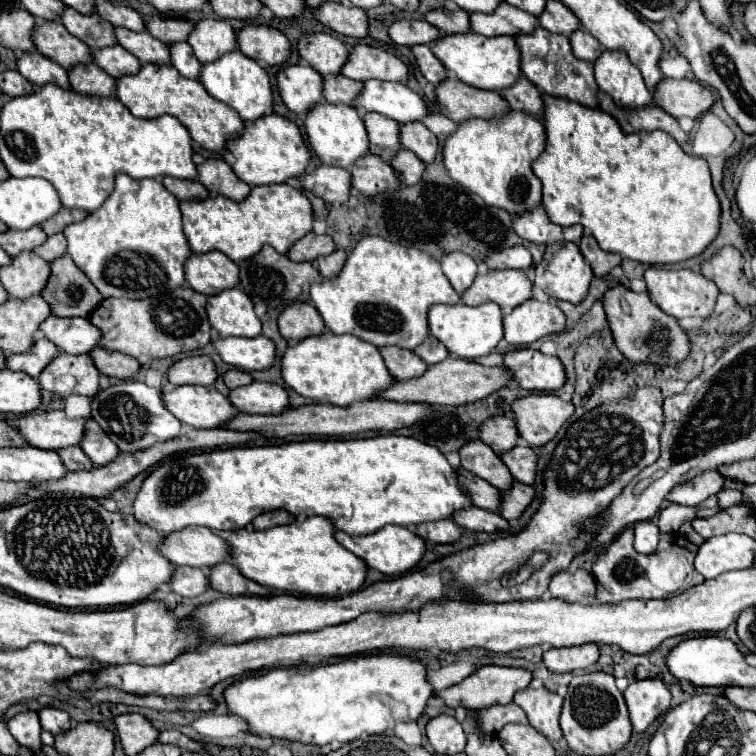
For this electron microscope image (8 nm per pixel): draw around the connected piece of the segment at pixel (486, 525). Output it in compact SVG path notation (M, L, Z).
M478 507L460 509L452 515L452 519L454 519L456 525L460 525L464 529L472 529L472 531L496 533L496 531L508 529L508 521L502 519L498 513L488 511L488 509L478 509Z

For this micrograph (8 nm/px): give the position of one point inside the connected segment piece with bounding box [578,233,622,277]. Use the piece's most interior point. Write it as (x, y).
(602, 262)

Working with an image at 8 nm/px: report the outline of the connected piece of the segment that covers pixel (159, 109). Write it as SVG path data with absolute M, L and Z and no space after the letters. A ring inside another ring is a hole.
M146 63L134 75L122 75L116 79L116 97L126 105L134 117L154 119L160 115L176 117L190 133L190 137L208 151L222 151L230 137L242 133L244 123L230 105L210 97L200 81L182 77L172 65Z

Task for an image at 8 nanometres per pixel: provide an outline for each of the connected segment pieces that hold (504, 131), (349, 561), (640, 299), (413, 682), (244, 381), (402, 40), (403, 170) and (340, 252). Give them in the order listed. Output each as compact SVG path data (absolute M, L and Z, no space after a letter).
M508 111L492 119L466 119L446 139L442 161L454 181L480 195L488 205L498 205L508 213L522 213L540 205L542 183L534 177L530 165L546 143L542 121L522 111Z
M308 517L302 523L292 521L286 525L278 525L272 529L264 531L248 531L248 529L238 529L238 531L214 531L218 537L222 537L230 549L230 561L232 565L250 581L262 585L262 587L272 587L280 591L292 591L292 593L302 593L302 595L346 595L352 591L358 591L358 587L364 583L366 577L366 563L354 557L350 551L342 549L338 541L334 541L334 525L330 525L324 517Z
M616 285L604 293L602 303L608 317L608 325L614 335L614 343L628 361L676 365L690 353L688 337L678 325L678 321L662 313L662 309L658 309L658 305L654 305L646 293L634 293L624 285Z
M384 651L370 655L348 657L338 663L320 667L294 667L294 669L270 669L264 675L242 679L226 689L224 697L232 715L246 719L250 731L264 737L302 741L312 745L328 745L334 739L348 743L358 739L362 733L382 735L394 729L396 723L418 721L424 713L428 699L434 695L432 685L426 679L426 665L410 655Z
M230 369L224 373L224 383L228 389L236 389L236 387L242 387L242 385L248 385L252 383L252 377L240 369Z
M398 19L388 29L388 35L396 45L430 45L434 39L438 39L440 33L424 19Z
M400 149L392 157L390 165L400 175L400 181L404 185L416 185L418 177L422 177L422 169L424 169L424 163L418 161L418 157L414 157L414 153L410 153L408 149Z
M334 249L330 255L318 257L316 265L318 265L320 275L326 277L326 279L330 279L330 277L334 277L342 269L344 261L346 261L346 251L344 249Z

